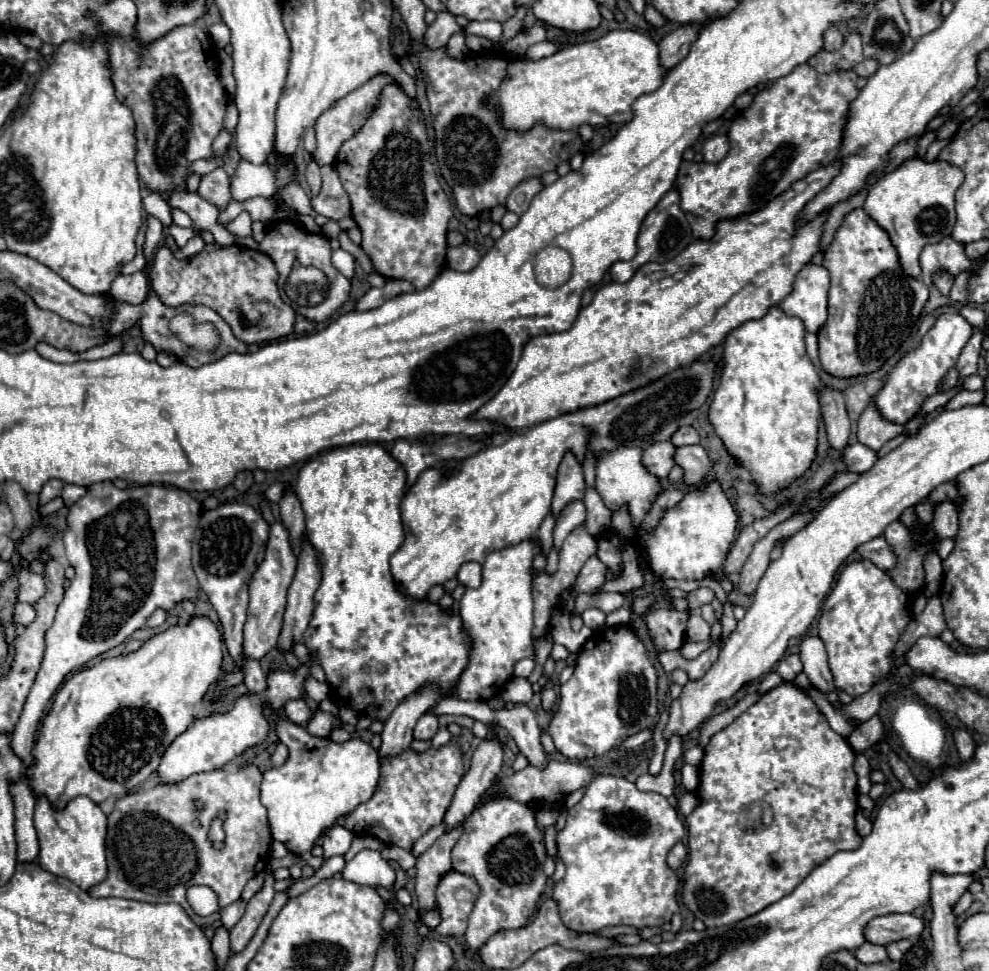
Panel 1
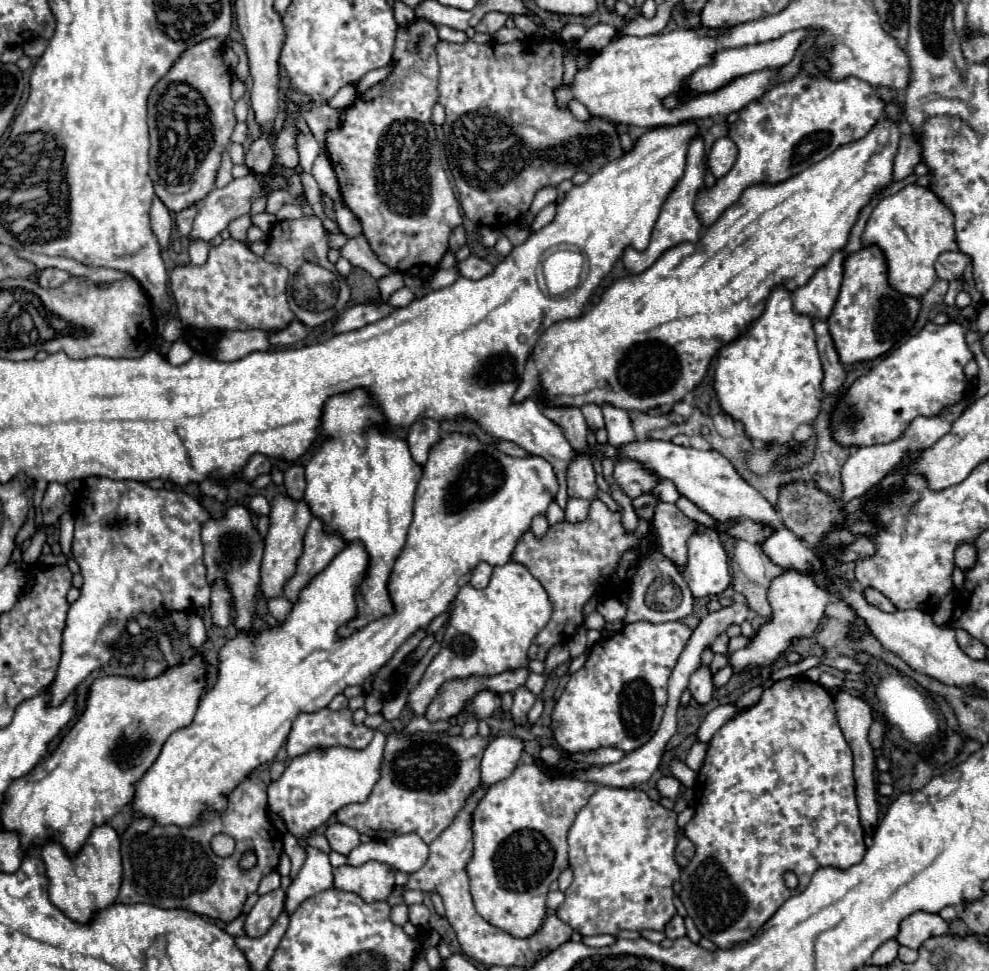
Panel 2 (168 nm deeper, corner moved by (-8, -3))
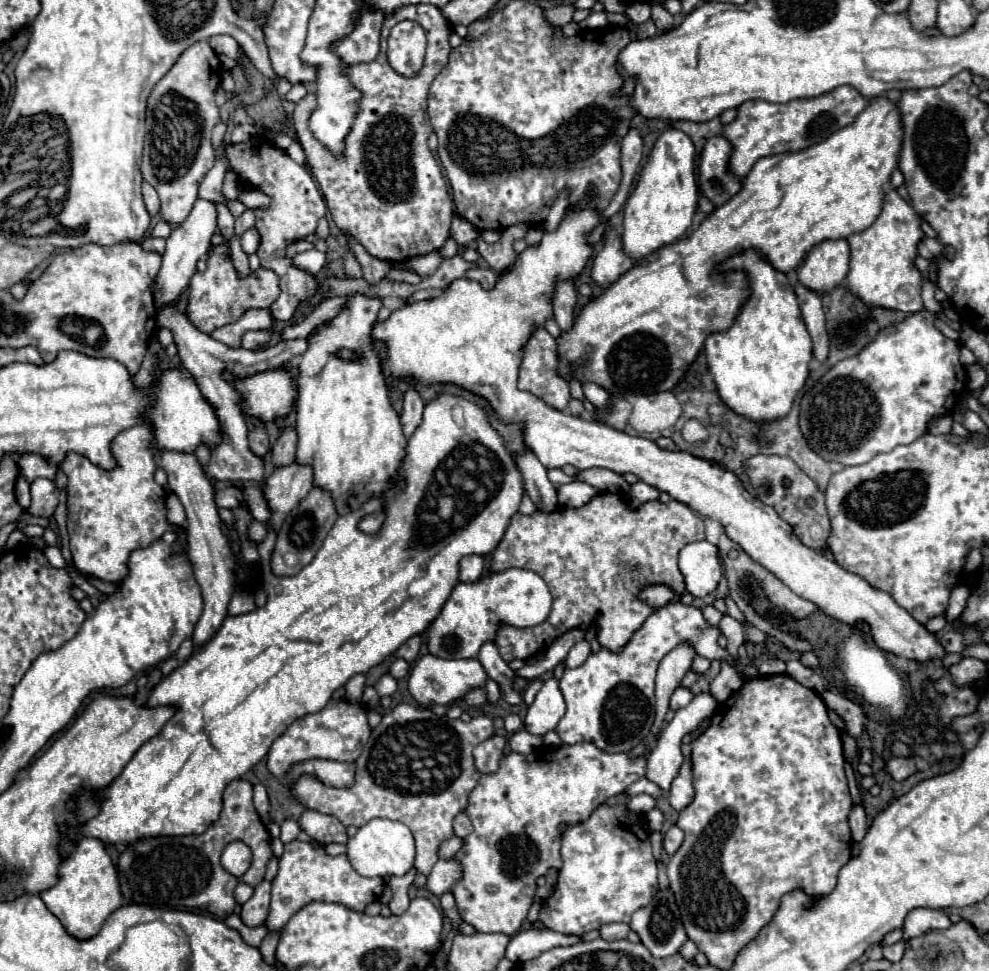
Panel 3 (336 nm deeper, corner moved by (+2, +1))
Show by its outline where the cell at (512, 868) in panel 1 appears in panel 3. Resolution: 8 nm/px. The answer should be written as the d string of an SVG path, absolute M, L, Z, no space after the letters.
M579 742L573 746L541 748L529 756L509 752L499 760L499 768L491 774L483 774L477 788L469 796L467 816L473 824L473 832L465 838L463 848L455 858L463 864L463 880L455 884L453 896L457 910L465 922L477 928L477 932L503 932L515 934L527 918L533 904L537 878L549 868L561 868L561 838L563 828L579 824L591 816L591 812L605 804L611 796L625 792L635 780L645 776L645 756L631 758L629 754L607 754L591 742Z

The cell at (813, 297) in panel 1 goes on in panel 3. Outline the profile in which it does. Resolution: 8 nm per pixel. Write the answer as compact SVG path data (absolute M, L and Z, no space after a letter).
M825 240L811 248L805 262L797 268L801 284L809 284L815 292L829 292L845 280L849 272L847 240Z

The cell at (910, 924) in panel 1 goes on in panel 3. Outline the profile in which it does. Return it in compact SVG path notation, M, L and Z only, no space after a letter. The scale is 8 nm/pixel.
M915 908L905 918L903 932L905 932L905 940L909 940L909 938L921 936L929 930L945 930L949 926L951 926L951 920L945 912L931 910L931 908Z

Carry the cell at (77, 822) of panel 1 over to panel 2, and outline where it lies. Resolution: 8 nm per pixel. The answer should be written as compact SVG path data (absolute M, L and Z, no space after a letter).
M109 824L95 826L77 854L67 854L59 842L47 842L41 850L41 858L49 876L49 898L75 922L87 922L95 910L115 902L121 884L121 854L119 836Z

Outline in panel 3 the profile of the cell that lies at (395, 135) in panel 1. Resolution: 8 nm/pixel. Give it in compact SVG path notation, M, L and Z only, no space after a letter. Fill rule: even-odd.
M431 4L405 6L383 22L379 56L373 62L349 68L349 78L365 96L361 100L357 124L347 136L345 156L341 156L341 160L329 156L305 128L305 116L309 116L309 108L313 108L309 94L295 104L293 118L299 142L313 168L313 178L319 182L333 222L343 234L349 234L379 260L399 262L427 254L439 250L449 238L453 200L441 168L427 146L429 134L433 132L427 116L427 92L433 78L447 66L451 54L449 34L451 24L441 14L441 8ZM403 20L419 22L427 36L425 64L415 78L397 74L385 56L387 30Z

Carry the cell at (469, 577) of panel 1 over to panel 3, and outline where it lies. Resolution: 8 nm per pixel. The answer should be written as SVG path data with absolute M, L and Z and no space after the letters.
M465 556L459 562L459 580L461 582L477 582L483 576L483 558L481 556Z

